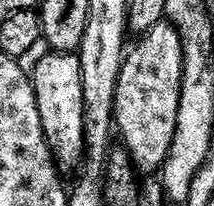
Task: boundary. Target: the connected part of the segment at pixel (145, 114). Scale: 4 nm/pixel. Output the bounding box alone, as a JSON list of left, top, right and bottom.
[112,19,184,170]

